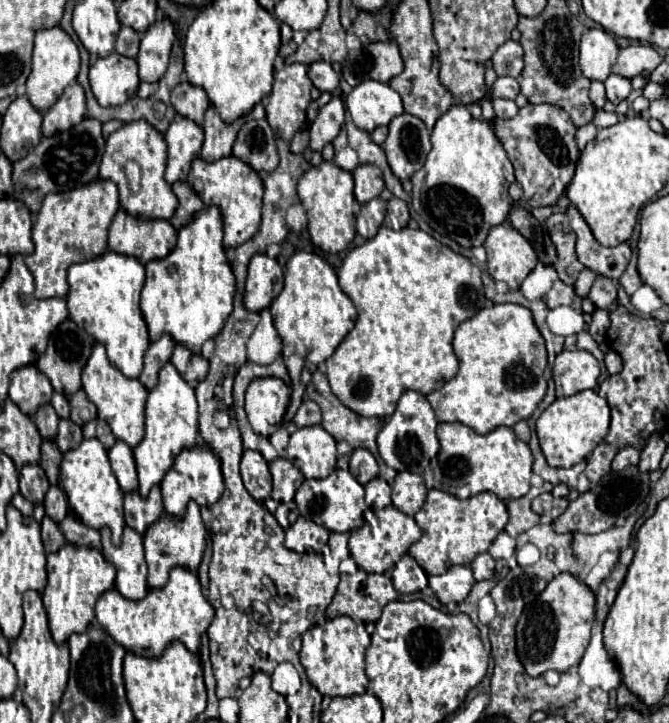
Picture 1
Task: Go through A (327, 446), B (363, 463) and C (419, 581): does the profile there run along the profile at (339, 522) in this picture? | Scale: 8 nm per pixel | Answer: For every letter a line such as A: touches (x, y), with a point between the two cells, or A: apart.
A: touches (320, 478)
B: touches (355, 478)
C: apart

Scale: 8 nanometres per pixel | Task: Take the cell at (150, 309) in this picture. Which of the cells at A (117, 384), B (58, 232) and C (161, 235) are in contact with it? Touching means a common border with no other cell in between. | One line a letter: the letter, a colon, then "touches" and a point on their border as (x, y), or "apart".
A: apart
B: apart
C: touches (168, 254)

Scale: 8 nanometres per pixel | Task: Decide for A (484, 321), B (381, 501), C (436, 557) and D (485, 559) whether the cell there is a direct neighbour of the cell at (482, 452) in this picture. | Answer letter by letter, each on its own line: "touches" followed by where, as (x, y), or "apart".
A: touches (473, 429)
B: apart
C: touches (470, 496)
D: apart

